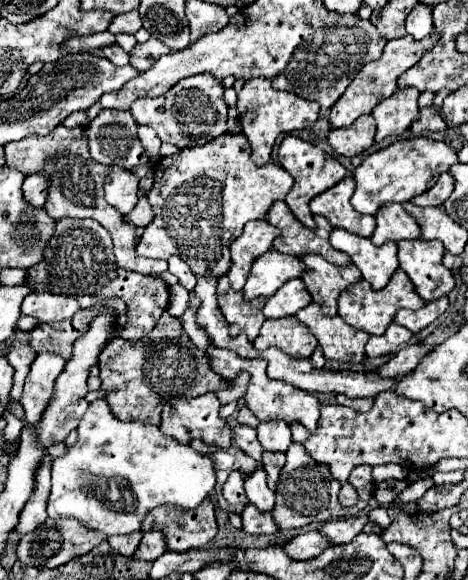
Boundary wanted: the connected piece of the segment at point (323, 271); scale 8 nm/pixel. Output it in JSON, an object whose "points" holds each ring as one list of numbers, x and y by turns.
{"points":[[306,255,302,261,308,265,308,275,304,275,302,281,312,295,312,301,322,307,324,315,338,315,338,297,350,285,362,281,360,271,356,271,354,263,336,267,318,255]]}

